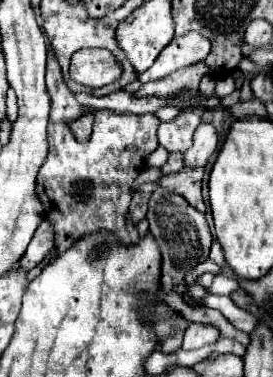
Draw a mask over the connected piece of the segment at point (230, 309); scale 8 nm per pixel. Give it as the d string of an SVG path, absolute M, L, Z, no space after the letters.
M207 293L205 299L201 299L201 303L195 303L195 305L205 305L205 307L221 311L233 327L239 327L239 331L245 331L245 333L249 333L255 327L255 323L257 323L257 319L251 313L239 309L229 297Z

